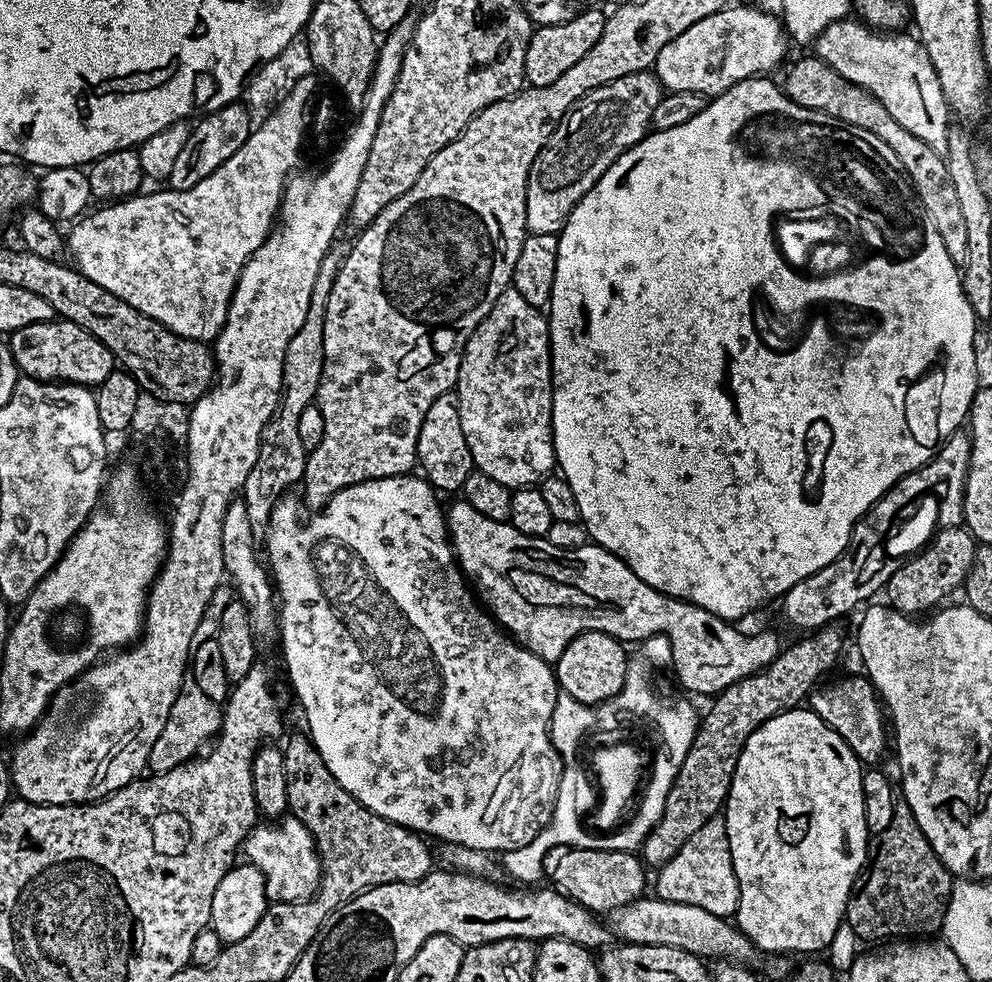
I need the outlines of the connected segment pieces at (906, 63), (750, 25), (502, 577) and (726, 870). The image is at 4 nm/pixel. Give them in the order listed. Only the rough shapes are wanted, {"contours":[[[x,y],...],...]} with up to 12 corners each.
{"contours":[[[859,19],[814,52],[947,157],[950,109],[919,39]],[[729,6],[666,42],[668,92],[720,98],[783,65],[786,29]],[[447,505],[452,550],[507,635],[555,662],[583,632],[662,635],[686,691],[774,662],[774,633]],[[723,815],[659,865],[655,895],[735,917]]]}

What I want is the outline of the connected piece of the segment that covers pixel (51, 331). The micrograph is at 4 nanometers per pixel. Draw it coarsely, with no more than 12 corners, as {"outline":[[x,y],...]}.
{"outline":[[53,318],[7,337],[35,380],[99,386],[114,370],[94,334]]}

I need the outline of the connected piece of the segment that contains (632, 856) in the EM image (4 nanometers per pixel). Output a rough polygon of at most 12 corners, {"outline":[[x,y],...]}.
{"outline":[[585,846],[553,862],[551,883],[590,913],[645,895],[636,852]]}

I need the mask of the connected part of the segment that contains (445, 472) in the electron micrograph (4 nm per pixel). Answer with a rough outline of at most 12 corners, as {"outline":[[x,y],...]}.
{"outline":[[455,391],[434,398],[416,462],[440,494],[459,493],[474,465]]}

